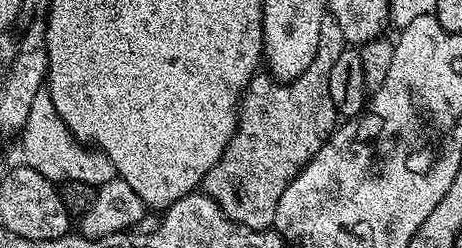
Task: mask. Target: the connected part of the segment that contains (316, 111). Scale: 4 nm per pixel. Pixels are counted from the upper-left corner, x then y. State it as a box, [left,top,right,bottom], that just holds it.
[201,18,347,232]

